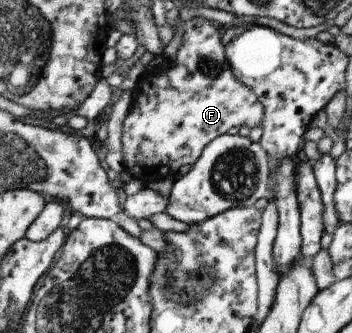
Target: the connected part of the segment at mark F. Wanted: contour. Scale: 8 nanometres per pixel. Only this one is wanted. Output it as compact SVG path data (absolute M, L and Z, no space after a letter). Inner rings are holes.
M192 17L185 22L182 46L176 58L170 61L170 66L166 66L162 72L145 73L136 86L134 104L123 126L125 168L143 184L168 176L174 178L182 166L194 166L198 162L205 146L232 128L266 125L265 111L259 96L233 72L223 35L220 36L216 24L203 17Z

